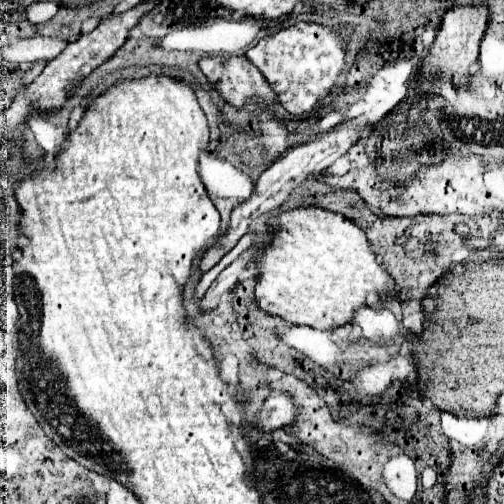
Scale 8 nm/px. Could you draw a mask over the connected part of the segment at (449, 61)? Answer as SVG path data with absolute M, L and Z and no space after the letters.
M486 2L480 4L454 4L452 8L446 10L442 16L440 30L430 46L430 52L424 60L424 78L434 78L434 76L446 76L452 82L464 82L470 76L470 68L474 66L478 58L478 48L480 40L484 36L484 30L488 26L488 8Z

